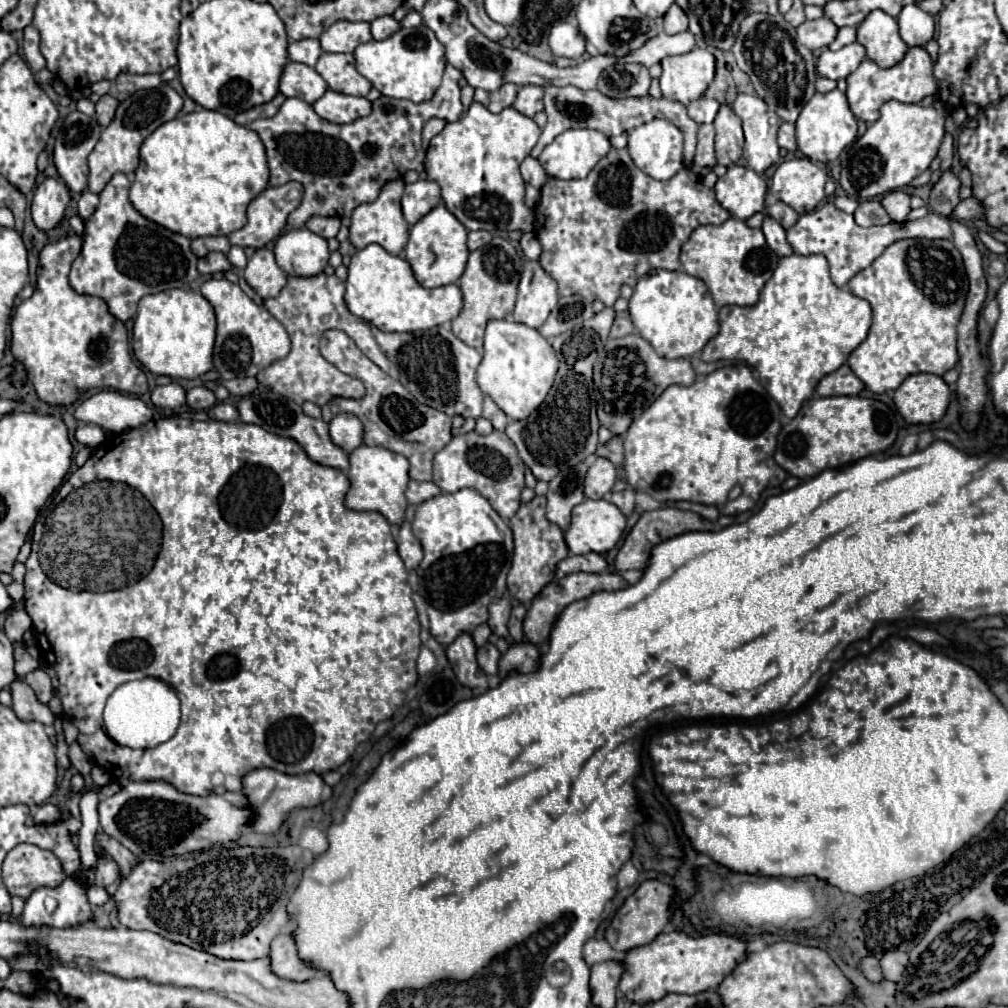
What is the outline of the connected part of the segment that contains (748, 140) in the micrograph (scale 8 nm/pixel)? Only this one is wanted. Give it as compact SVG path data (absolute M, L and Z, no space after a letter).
M739 94L733 102L733 110L743 120L743 158L747 160L747 166L757 174L767 172L779 162L777 130L783 120L771 112L759 96Z

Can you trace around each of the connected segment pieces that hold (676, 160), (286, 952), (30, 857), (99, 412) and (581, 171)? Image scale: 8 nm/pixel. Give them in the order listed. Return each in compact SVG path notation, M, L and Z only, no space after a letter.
M651 120L631 130L627 150L635 166L639 166L639 170L655 180L669 180L683 168L683 134L675 124L667 120Z
M291 934L285 936L277 936L271 942L271 950L269 950L269 962L271 962L271 970L283 978L283 980L291 980L291 982L307 982L311 978L319 978L323 976L323 972L317 972L313 968L307 968L295 950L295 942Z
M33 844L15 846L3 862L3 882L11 896L29 898L39 886L57 886L63 880L59 858Z
M103 390L83 400L77 406L74 417L77 421L97 424L105 432L121 434L127 428L137 428L151 420L151 408L139 398L123 396L113 390Z
M567 130L543 150L539 162L549 176L561 180L585 178L609 148L609 138L599 130Z

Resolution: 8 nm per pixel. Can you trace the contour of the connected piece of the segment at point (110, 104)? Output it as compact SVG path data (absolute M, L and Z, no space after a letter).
M101 96L101 100L97 102L97 122L99 122L103 128L111 124L117 106L119 106L119 100L115 100L113 96Z

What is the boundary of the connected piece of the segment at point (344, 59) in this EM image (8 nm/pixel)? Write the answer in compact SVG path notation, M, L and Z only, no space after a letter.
M323 52L315 70L335 92L351 94L351 96L367 96L367 92L371 90L371 82L357 72L353 54Z

